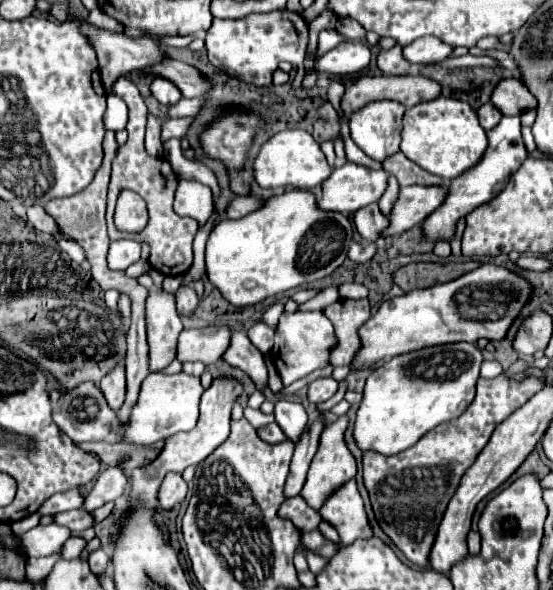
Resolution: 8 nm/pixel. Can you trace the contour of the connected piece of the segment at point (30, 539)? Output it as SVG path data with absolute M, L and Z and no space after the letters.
M51 523L49 525L38 525L37 528L23 534L21 542L27 546L29 556L47 556L61 550L63 542L71 536L69 528Z

